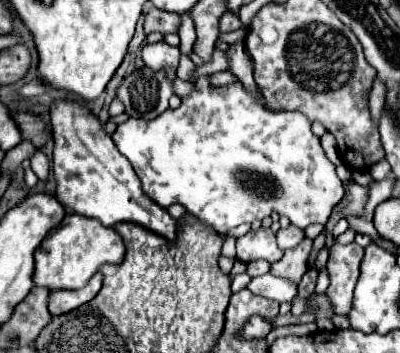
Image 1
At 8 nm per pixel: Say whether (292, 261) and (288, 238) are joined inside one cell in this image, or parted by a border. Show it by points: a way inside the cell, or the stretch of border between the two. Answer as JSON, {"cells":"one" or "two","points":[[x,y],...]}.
{"cells":"two","points":[[285,250],[297,247],[306,238]]}

